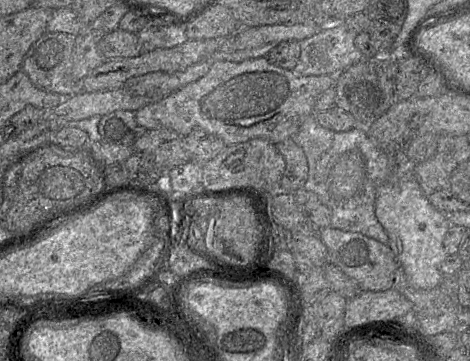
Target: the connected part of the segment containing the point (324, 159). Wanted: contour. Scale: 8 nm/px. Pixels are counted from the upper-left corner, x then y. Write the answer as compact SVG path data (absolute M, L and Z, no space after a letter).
M315 115L304 121L292 139L302 148L308 162L308 178L303 188L315 193L329 208L330 227L361 233L383 244L389 244L388 235L375 216L375 199L380 186L394 183L398 179L399 161L403 155L386 154L369 136L366 126L357 125L348 131L336 132L319 125Z

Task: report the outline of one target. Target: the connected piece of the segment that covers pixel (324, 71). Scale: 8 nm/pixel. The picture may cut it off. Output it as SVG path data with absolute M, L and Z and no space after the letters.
M346 25L321 28L315 35L299 42L300 57L293 72L300 76L337 75L364 59L362 52L355 45L358 33Z

